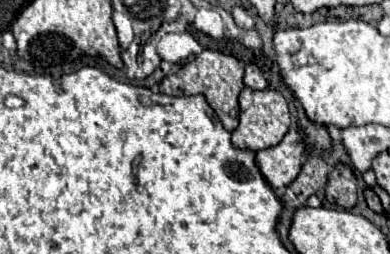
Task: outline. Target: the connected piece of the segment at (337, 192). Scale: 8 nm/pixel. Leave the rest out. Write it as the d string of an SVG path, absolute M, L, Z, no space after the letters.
M337 163L329 173L329 183L325 187L325 199L337 203L343 209L351 209L357 203L357 179L349 165Z

